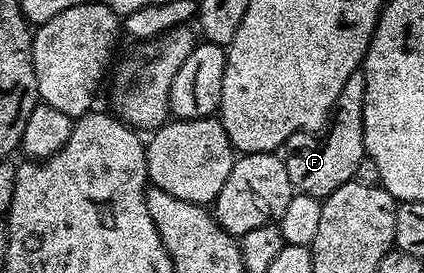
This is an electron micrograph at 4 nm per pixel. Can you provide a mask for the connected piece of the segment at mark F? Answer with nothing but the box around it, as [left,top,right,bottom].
[283,70,365,198]

